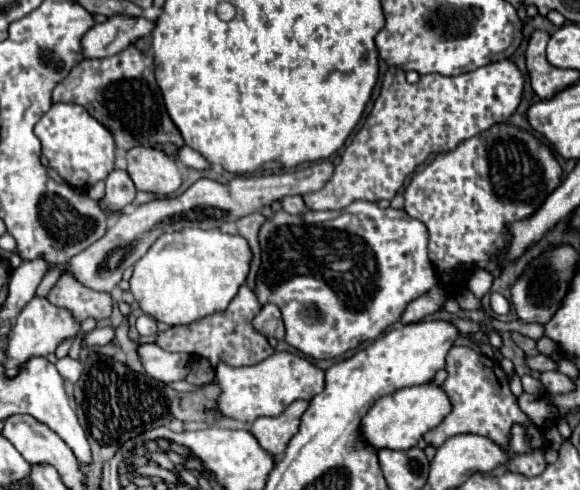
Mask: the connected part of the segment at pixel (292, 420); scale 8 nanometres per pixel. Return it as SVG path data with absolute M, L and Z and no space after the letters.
M297 400L281 416L275 416L275 418L261 416L251 424L251 434L257 438L259 446L275 460L283 456L289 440L297 432L297 424L305 408L307 408L307 402Z

